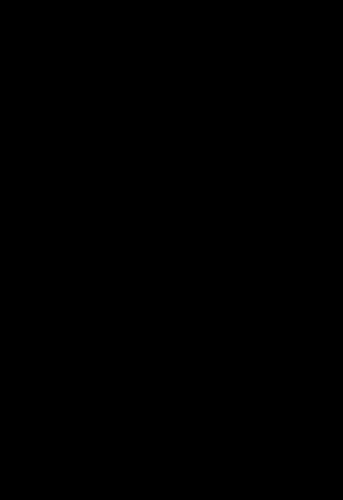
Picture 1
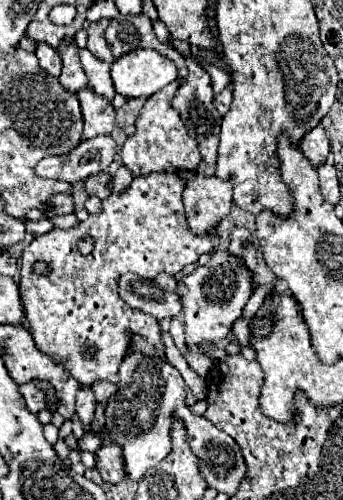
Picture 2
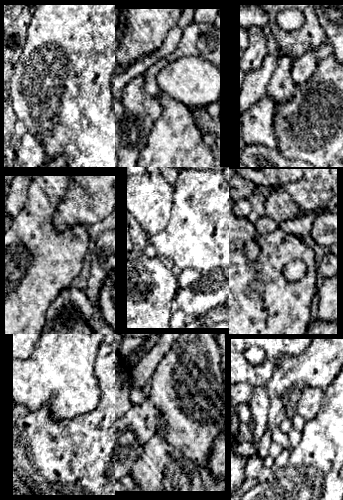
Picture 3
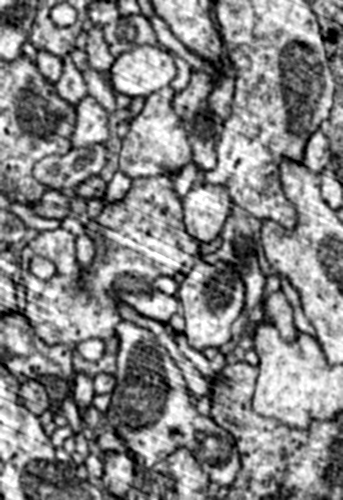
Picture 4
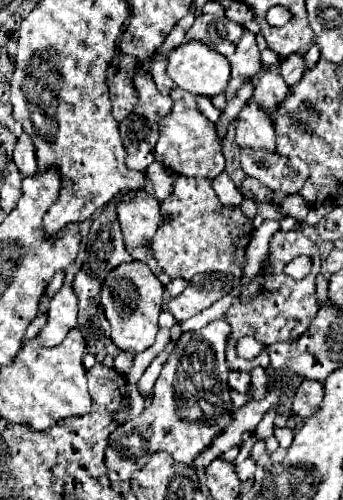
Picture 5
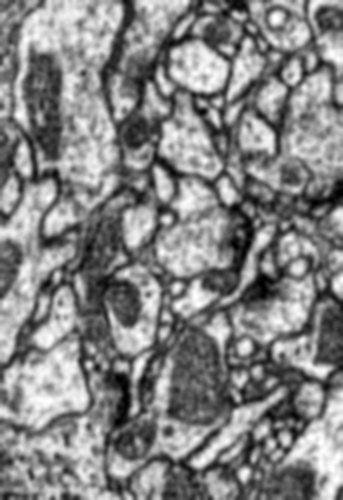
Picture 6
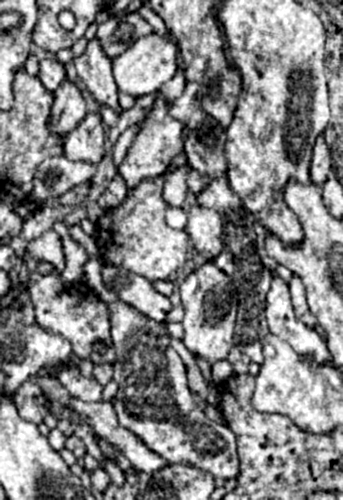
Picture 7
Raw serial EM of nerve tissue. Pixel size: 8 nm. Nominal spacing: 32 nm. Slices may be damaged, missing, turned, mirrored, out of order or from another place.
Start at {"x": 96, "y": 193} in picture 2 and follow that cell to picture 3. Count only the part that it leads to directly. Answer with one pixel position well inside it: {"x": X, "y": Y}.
{"x": 239, "y": 190}

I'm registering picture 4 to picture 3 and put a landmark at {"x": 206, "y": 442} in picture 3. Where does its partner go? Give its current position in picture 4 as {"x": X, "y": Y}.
{"x": 132, "y": 452}

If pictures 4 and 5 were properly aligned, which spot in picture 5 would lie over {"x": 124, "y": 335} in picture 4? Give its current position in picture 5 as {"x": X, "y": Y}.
{"x": 218, "y": 335}

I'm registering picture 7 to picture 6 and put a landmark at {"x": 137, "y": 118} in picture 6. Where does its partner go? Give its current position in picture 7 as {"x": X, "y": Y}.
{"x": 205, "y": 118}

